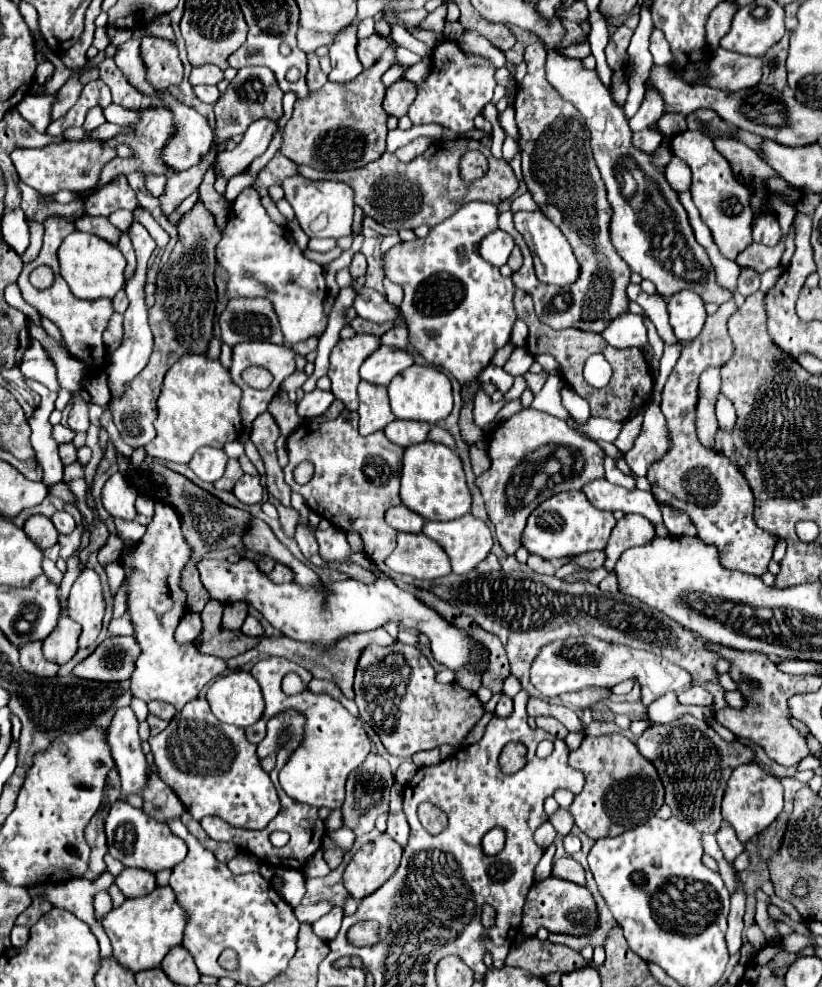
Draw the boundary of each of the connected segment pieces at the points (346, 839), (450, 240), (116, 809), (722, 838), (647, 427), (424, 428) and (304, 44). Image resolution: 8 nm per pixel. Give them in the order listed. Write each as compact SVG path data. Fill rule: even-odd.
M346 826L334 830L334 832L326 832L324 836L324 842L322 842L322 850L324 848L344 848L344 850L350 850L350 846L354 844L354 832L348 830Z
M470 202L434 226L426 238L400 242L382 258L384 276L404 290L401 311L410 330L410 344L430 364L450 370L460 384L476 380L496 350L508 344L518 318L514 310L514 282L502 276L478 252L480 240L496 228L496 206ZM416 294L420 294L418 308Z
M114 802L112 810L106 818L106 836L108 836L108 852L116 860L120 860L126 868L142 868L150 872L170 870L186 858L186 842L174 836L166 824L150 818L138 808L132 808L126 802Z
M722 826L722 830L718 830L716 838L718 838L718 844L720 844L722 852L724 852L724 858L730 864L734 862L734 858L737 858L744 852L744 844L736 838L736 832L730 826Z
M650 402L644 410L644 430L636 438L634 446L624 454L626 464L636 476L646 476L648 466L660 458L660 454L666 454L668 448L668 428L666 418L660 412L660 406Z
M394 420L386 426L386 436L390 442L408 448L412 444L424 442L428 438L430 432L430 424L428 422L404 422L404 420Z
M300 28L298 30L298 46L304 50L304 52L314 52L316 48L320 46L330 46L334 40L336 40L338 34L324 34L324 32L314 32L314 30L304 30Z

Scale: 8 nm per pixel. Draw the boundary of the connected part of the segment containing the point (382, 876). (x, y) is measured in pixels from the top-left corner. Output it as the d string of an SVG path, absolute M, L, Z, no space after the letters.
M386 832L374 842L364 844L350 860L344 870L344 886L356 898L378 890L398 868L402 856L402 846L394 842Z

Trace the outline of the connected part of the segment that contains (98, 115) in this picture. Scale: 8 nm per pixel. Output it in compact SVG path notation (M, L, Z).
M92 108L86 116L86 122L84 122L84 130L96 130L100 124L104 124L104 114L102 114L102 108Z

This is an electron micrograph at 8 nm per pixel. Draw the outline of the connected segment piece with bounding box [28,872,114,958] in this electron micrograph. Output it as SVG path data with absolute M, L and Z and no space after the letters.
M104 872L98 880L90 882L90 880L78 880L72 878L68 882L62 884L52 884L52 886L34 886L28 888L28 892L32 894L32 898L36 894L44 894L44 898L48 898L56 908L66 908L70 910L76 918L80 918L82 922L86 922L92 928L92 934L98 938L100 944L100 954L102 958L112 958L112 944L110 938L106 936L102 924L96 920L94 916L94 906L92 906L92 898L96 892L100 890L108 890L108 886L114 882L114 878Z

